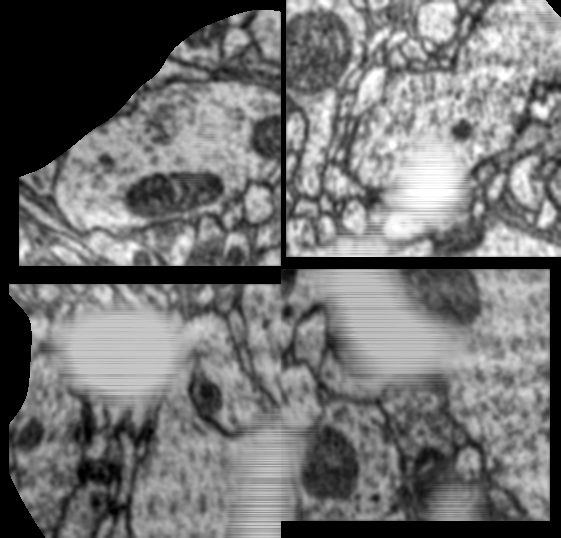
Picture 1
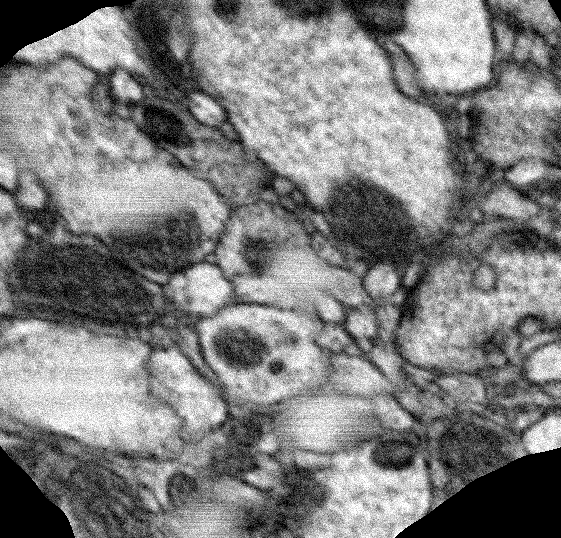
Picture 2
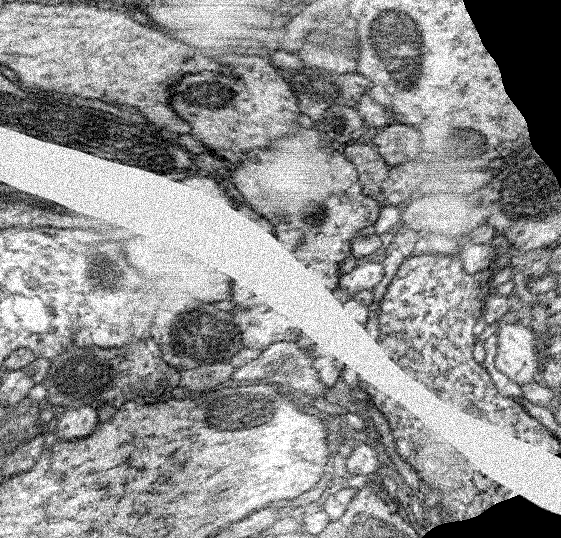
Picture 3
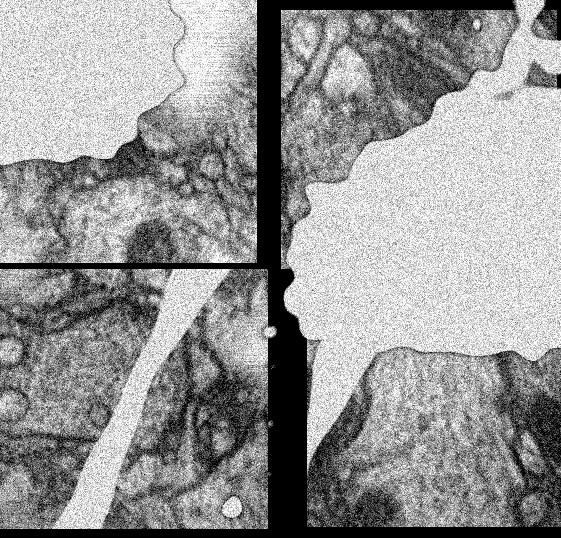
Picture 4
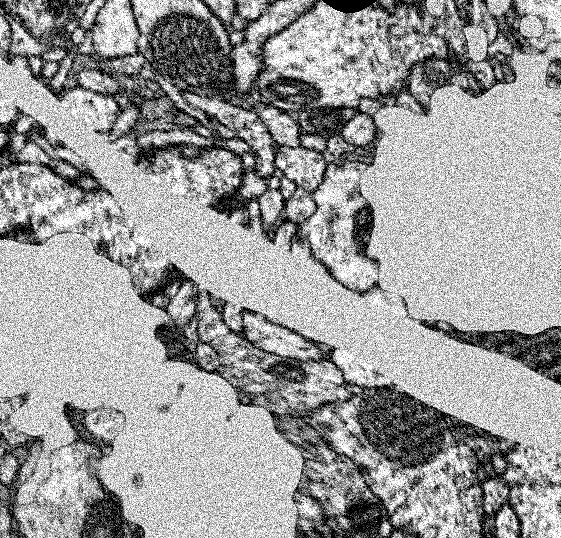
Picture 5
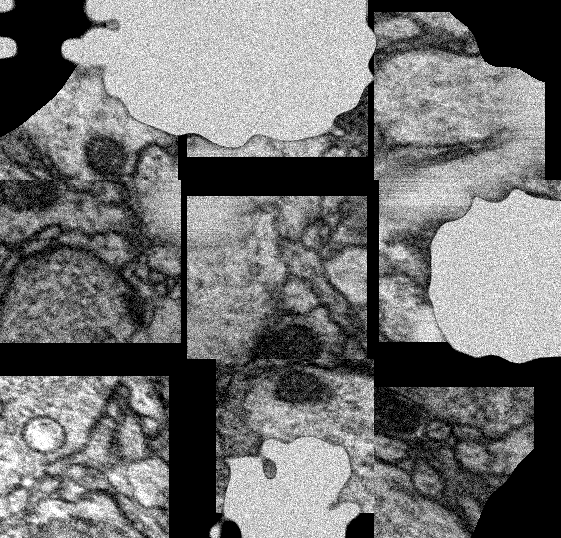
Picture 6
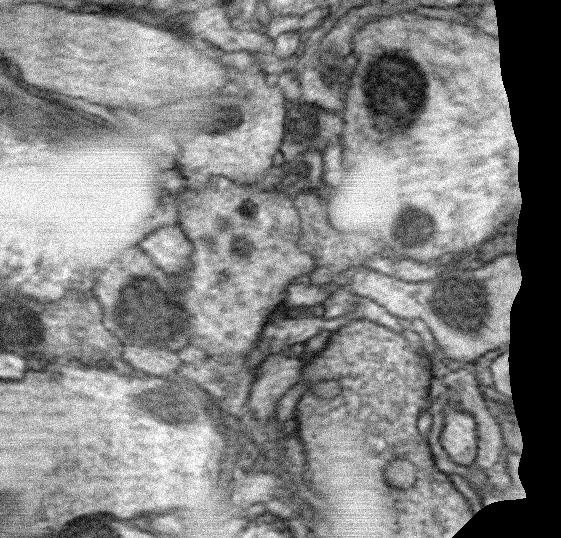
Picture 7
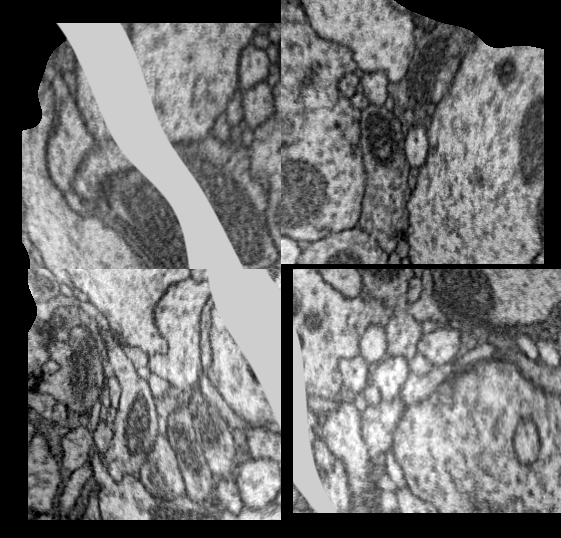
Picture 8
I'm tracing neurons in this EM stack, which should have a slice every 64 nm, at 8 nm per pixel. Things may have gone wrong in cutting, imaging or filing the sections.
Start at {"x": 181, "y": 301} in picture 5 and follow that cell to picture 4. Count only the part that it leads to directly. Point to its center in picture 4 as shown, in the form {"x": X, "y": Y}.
{"x": 131, "y": 483}

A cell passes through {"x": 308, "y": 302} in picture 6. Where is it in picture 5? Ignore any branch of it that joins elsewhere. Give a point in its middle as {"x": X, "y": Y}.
{"x": 277, "y": 340}

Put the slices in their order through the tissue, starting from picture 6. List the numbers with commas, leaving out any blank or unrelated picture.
6, 4, 7, 3, 1, 8, 2, 5

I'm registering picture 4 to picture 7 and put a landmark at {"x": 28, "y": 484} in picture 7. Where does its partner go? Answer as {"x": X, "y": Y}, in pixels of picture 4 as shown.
{"x": 396, "y": 475}

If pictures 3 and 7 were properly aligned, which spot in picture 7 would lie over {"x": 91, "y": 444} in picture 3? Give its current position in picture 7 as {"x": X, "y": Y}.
{"x": 24, "y": 388}

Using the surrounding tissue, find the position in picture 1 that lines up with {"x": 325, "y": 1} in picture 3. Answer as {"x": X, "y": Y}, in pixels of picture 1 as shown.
{"x": 120, "y": 259}

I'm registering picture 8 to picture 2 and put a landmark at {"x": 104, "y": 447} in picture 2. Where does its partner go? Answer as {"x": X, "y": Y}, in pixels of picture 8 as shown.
{"x": 110, "y": 326}

